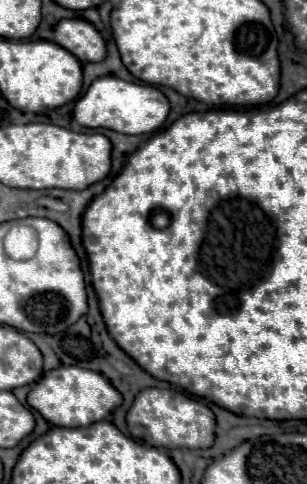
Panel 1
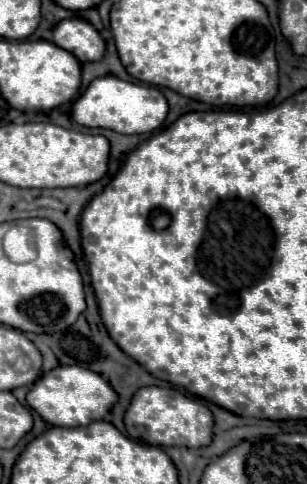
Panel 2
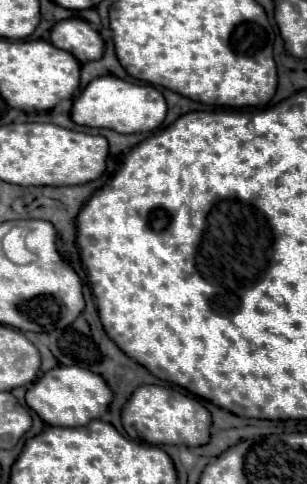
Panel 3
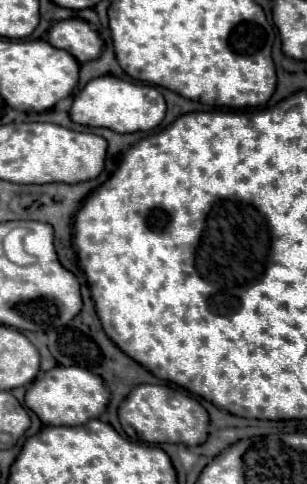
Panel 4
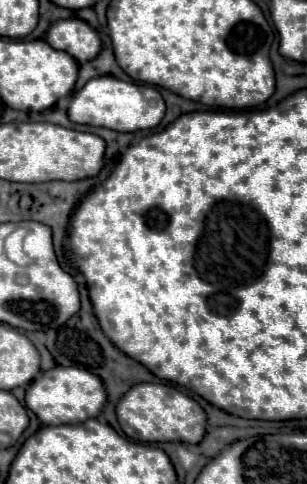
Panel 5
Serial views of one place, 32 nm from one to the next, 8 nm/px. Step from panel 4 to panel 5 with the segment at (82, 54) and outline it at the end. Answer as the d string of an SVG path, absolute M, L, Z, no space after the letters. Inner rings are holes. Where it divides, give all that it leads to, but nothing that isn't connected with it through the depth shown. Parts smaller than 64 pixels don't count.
M80 18L54 22L46 32L46 42L56 50L68 52L80 64L96 58L102 46L98 34Z

